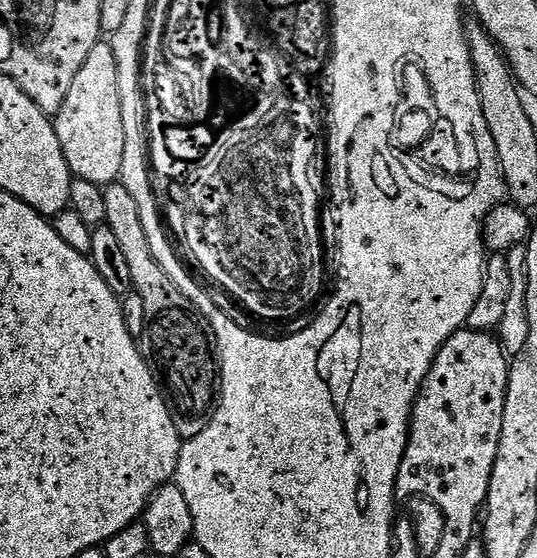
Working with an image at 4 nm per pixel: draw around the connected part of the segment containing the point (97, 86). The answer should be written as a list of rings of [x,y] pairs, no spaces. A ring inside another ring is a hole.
[[[99,43],[92,47],[88,59],[84,59],[84,67],[80,67],[76,79],[72,79],[72,87],[64,98],[64,105],[53,118],[56,139],[60,139],[60,147],[64,151],[64,159],[68,159],[68,167],[75,177],[88,179],[88,183],[108,186],[120,178],[120,167],[124,167],[124,119],[120,116],[120,86],[116,83],[116,55],[110,43]]]

